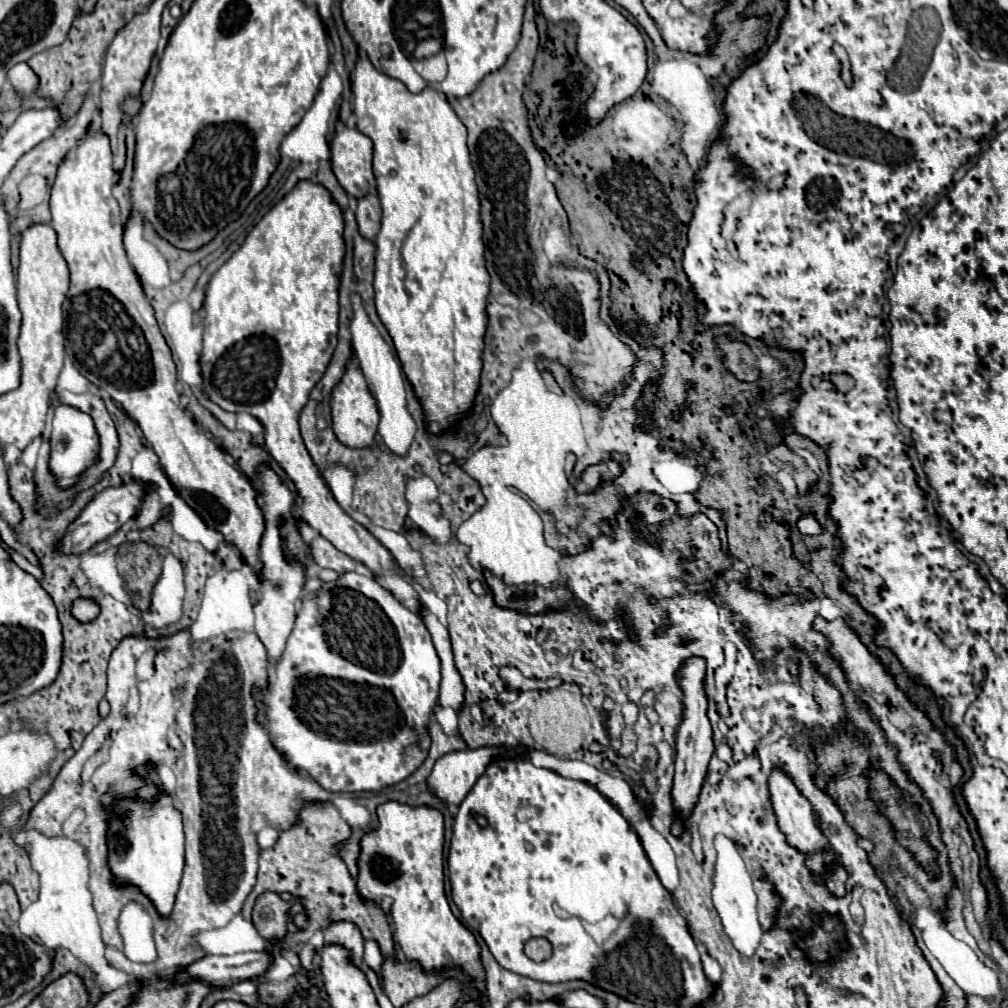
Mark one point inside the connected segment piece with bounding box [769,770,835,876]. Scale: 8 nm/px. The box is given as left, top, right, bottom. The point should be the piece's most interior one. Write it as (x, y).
(796, 818)

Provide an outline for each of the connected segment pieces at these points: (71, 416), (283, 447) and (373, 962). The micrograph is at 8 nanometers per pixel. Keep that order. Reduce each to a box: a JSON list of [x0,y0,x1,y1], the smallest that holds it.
[[51,406,99,486],[201,180,421,612],[363,942,385,990]]

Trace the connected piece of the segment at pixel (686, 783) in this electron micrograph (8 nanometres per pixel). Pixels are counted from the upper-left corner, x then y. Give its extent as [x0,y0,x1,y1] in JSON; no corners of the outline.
[671,658,713,836]

